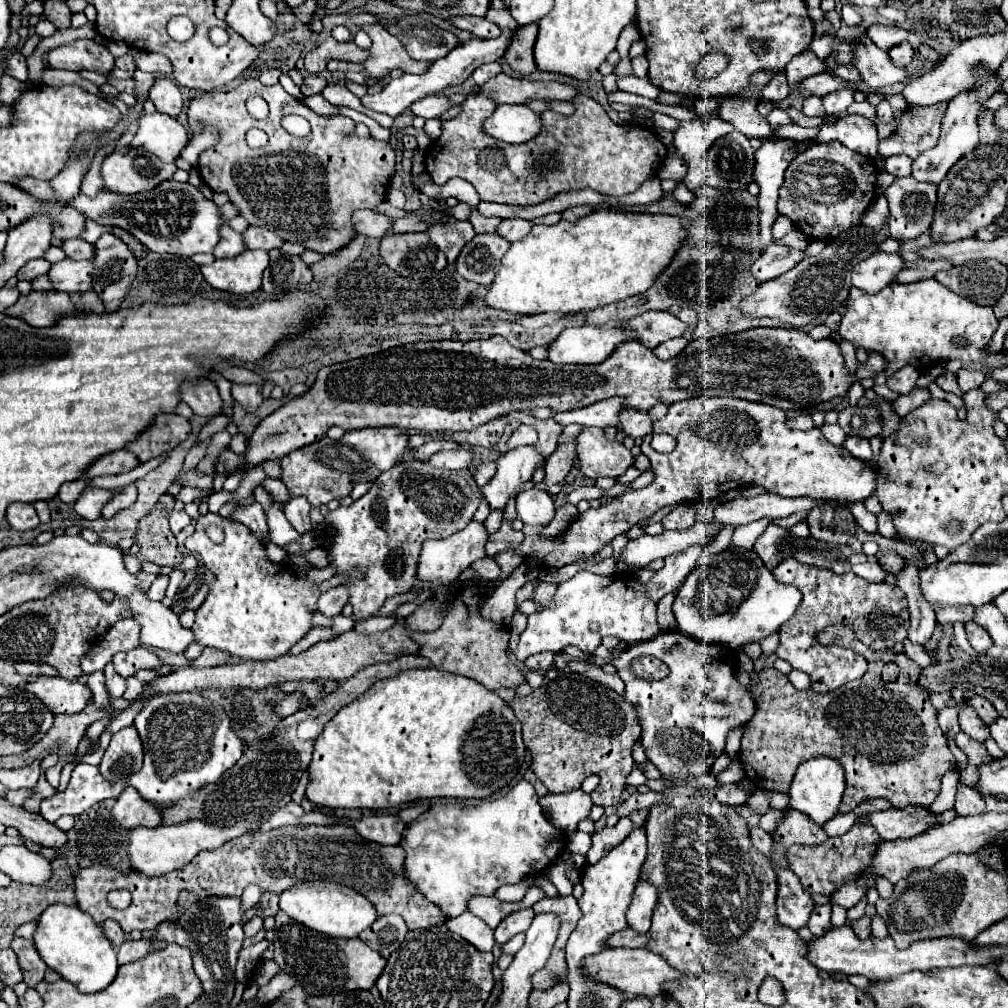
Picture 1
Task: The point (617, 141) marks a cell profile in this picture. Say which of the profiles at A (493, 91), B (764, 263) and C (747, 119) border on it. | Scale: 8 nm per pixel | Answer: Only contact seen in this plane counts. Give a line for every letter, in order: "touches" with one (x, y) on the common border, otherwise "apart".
A: touches (489, 98)
B: apart
C: apart

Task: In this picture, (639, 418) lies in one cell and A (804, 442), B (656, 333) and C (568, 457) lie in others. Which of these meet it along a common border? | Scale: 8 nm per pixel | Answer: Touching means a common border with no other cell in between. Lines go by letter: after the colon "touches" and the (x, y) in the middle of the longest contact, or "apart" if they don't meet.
A: touches (651, 431)
B: apart
C: apart

